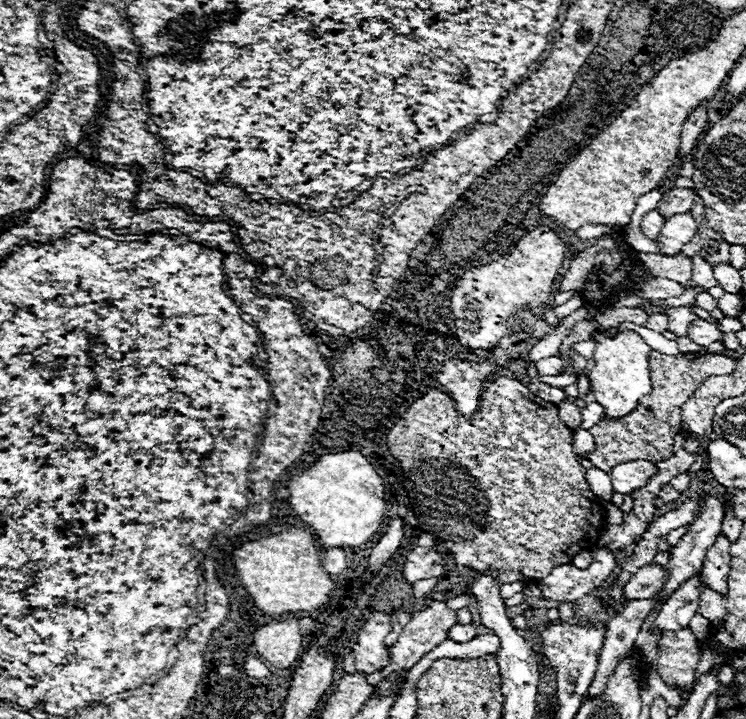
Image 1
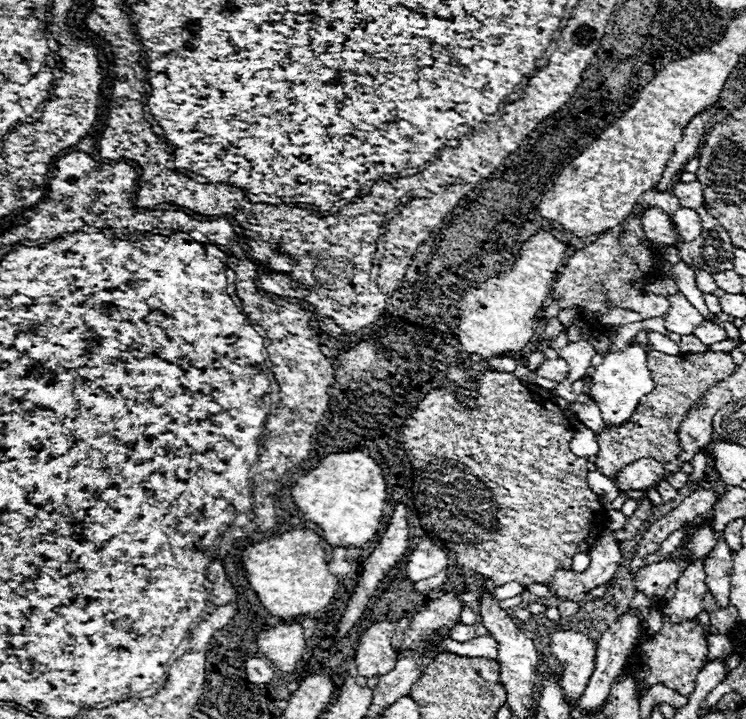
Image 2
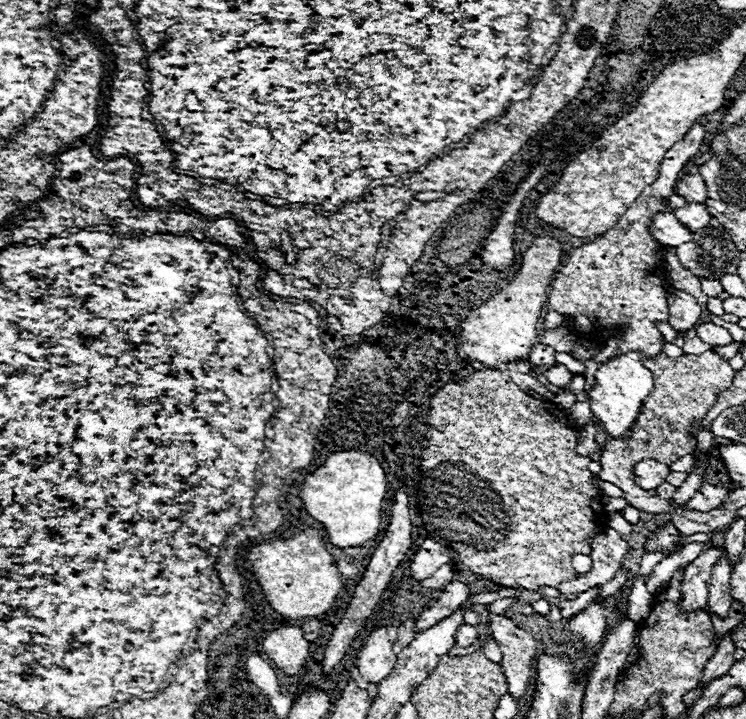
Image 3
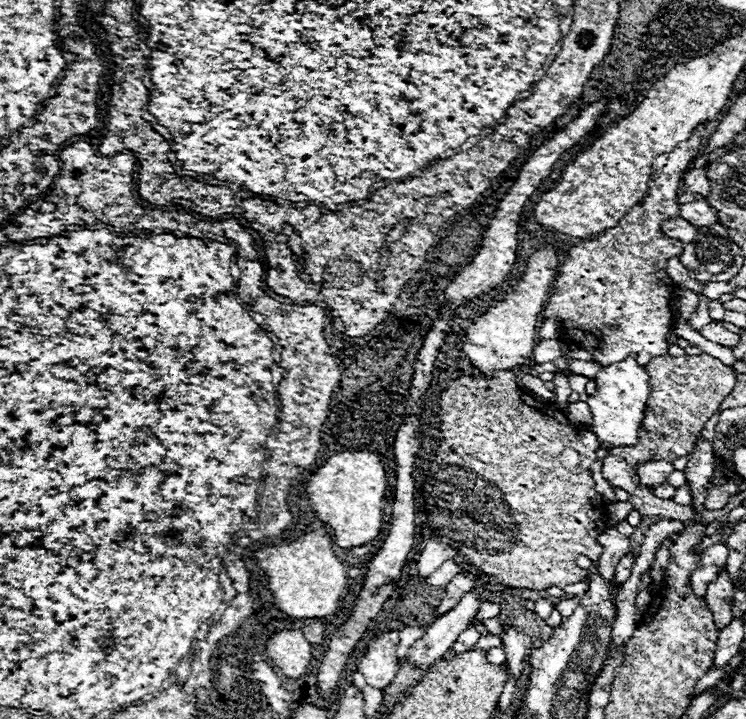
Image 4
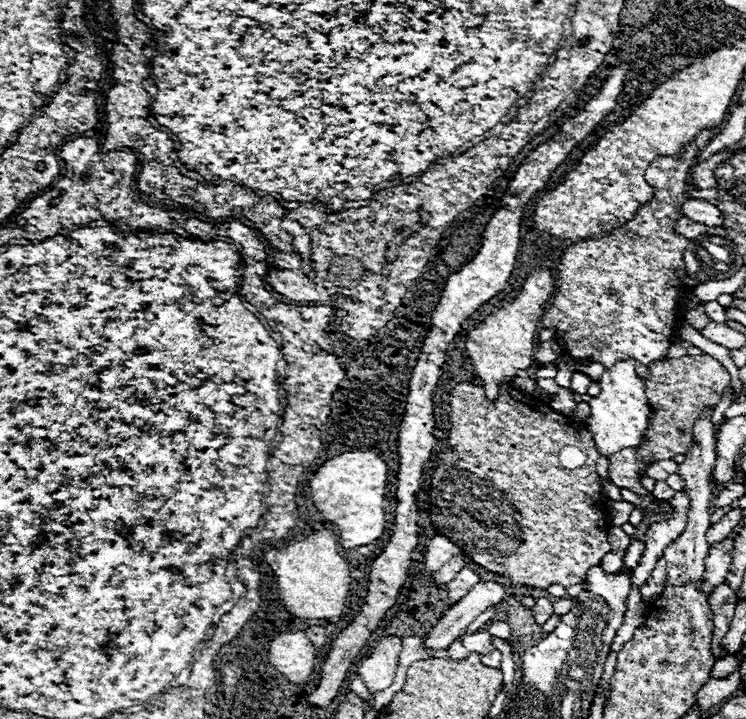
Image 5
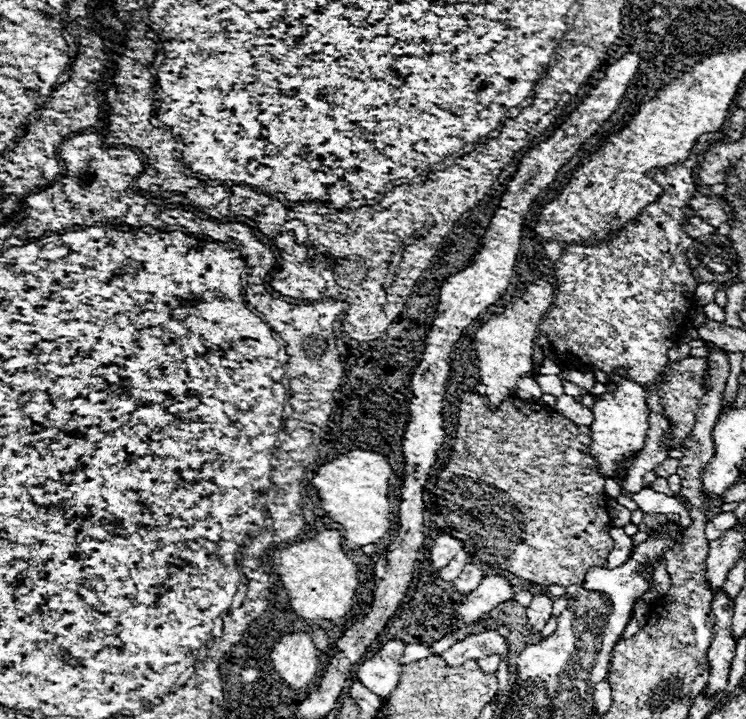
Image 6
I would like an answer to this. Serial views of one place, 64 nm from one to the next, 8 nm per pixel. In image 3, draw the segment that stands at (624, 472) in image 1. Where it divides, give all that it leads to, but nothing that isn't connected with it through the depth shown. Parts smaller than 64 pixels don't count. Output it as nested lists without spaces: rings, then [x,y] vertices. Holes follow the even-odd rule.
[[[642,460],[632,468],[632,474],[636,486],[640,486],[642,490],[654,490],[666,480],[666,476],[670,474],[670,466],[658,460]]]

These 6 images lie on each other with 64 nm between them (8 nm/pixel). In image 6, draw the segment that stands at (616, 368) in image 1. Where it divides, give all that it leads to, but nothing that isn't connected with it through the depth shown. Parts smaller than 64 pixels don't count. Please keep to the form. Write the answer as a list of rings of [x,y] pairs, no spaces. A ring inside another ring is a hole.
[[[618,368],[614,374],[608,374],[612,382],[606,382],[608,392],[602,394],[594,406],[594,422],[590,424],[592,436],[592,452],[596,454],[596,468],[600,474],[616,476],[616,464],[620,458],[626,458],[630,452],[638,452],[644,448],[646,432],[648,432],[648,404],[644,386],[624,376],[624,370]]]

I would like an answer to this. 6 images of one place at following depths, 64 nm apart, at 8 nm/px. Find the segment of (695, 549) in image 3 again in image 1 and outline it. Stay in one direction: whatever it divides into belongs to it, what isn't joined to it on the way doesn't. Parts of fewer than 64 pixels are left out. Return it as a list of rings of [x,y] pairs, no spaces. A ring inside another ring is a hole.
[[[650,564],[648,568],[640,568],[636,576],[632,576],[624,584],[624,598],[628,600],[640,600],[640,598],[652,598],[662,590],[662,584],[666,580],[664,566]]]

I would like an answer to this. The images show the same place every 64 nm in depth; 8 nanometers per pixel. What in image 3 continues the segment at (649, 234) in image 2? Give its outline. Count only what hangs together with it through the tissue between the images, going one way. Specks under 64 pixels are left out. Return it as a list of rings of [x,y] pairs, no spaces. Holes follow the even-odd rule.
[[[658,212],[652,218],[650,228],[652,238],[664,246],[680,246],[692,240],[692,234],[678,222],[678,218],[672,212]]]

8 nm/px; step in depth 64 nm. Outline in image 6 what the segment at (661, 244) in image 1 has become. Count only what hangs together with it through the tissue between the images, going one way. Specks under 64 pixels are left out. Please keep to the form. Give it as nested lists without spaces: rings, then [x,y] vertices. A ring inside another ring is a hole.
[[[694,196],[688,200],[688,208],[694,210],[694,214],[702,220],[706,220],[708,224],[712,224],[714,228],[718,228],[720,224],[728,222],[728,212],[724,210],[724,204],[716,198],[708,198],[708,196]]]

